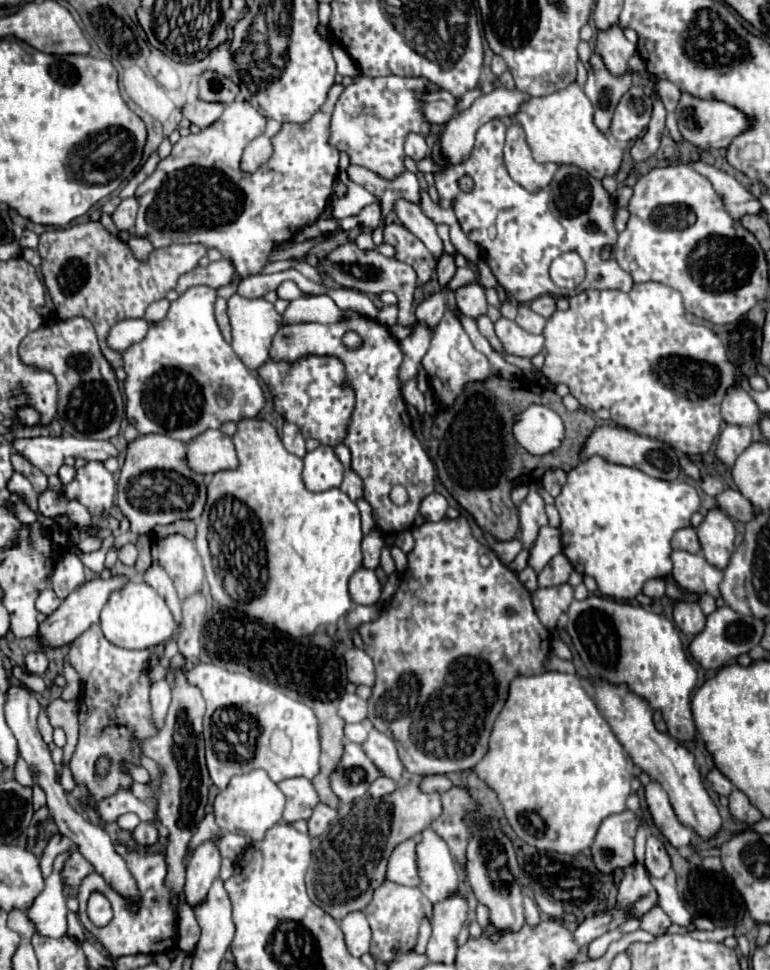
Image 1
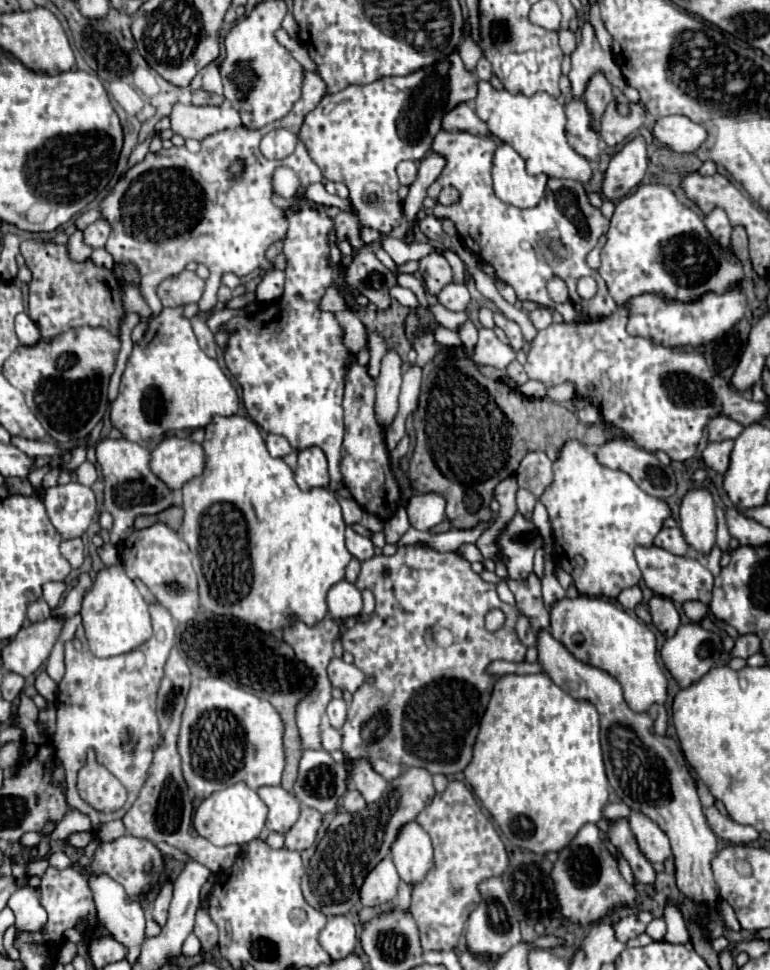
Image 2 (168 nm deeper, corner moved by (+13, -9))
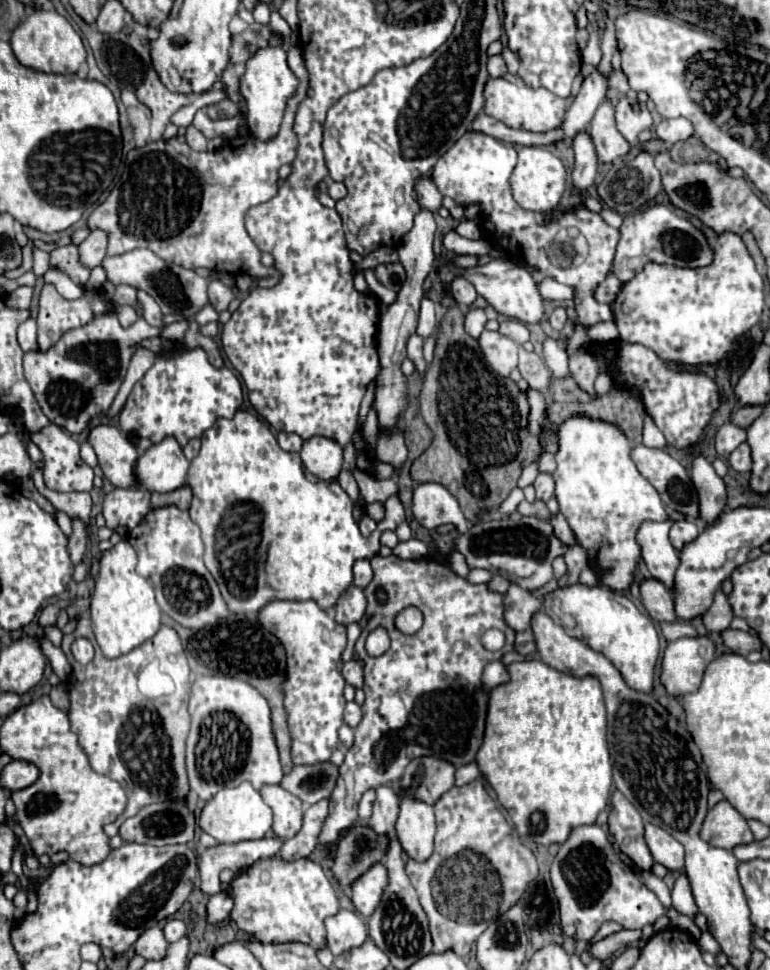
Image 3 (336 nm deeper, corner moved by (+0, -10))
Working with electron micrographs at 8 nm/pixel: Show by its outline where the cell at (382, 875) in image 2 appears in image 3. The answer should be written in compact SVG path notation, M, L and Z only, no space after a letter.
M379 862L367 874L363 874L363 878L359 878L359 882L355 882L353 892L351 892L351 900L353 900L355 908L363 916L371 916L375 912L375 908L379 906L387 884L389 884L387 868Z

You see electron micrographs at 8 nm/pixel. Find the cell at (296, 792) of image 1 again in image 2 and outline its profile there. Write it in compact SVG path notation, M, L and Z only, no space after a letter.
M258 787L256 793L268 807L266 829L284 835L296 823L300 815L300 803L282 787Z

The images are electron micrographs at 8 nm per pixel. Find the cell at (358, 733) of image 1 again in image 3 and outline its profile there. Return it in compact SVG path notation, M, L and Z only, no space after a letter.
M343 724L339 728L339 750L347 752L351 746L353 746L353 730L347 724Z

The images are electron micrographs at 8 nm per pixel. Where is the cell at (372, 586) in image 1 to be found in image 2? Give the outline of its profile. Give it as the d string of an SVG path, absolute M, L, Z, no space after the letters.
M340 581L328 591L328 615L344 621L362 611L362 595L350 581Z

